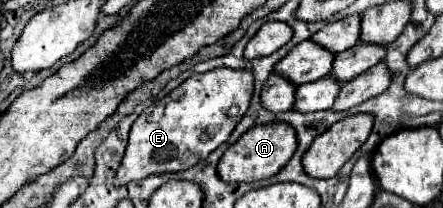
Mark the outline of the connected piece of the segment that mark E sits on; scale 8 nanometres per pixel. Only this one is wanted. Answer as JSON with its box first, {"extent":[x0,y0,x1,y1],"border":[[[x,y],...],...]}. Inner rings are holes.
{"extent":[115,68,253,188],"border":[[[217,68],[217,70],[205,72],[205,74],[193,74],[191,78],[187,78],[181,86],[171,90],[165,98],[161,98],[159,102],[145,108],[143,114],[133,122],[125,156],[117,168],[115,188],[127,186],[131,182],[139,182],[153,174],[183,172],[183,170],[193,168],[197,162],[205,160],[215,148],[219,148],[223,142],[227,142],[235,124],[239,122],[239,118],[229,118],[227,110],[231,110],[235,106],[237,110],[241,110],[241,116],[245,116],[245,112],[249,108],[251,94],[253,94],[253,76],[249,74],[249,70]]]}

